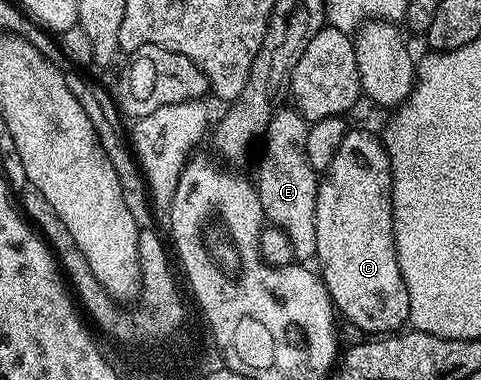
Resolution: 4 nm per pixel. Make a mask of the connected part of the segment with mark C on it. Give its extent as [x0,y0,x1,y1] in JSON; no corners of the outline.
[315,128,410,335]

